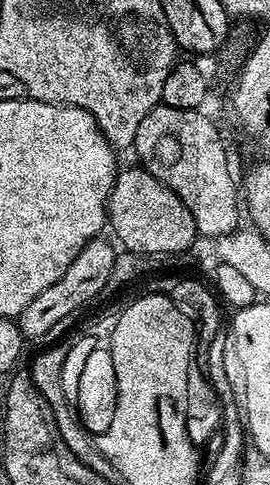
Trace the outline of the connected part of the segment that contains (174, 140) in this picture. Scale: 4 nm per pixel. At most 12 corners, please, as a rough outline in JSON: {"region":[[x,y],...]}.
{"region":[[158,105],[133,147],[191,209],[198,236],[238,230],[225,143],[201,109]]}

